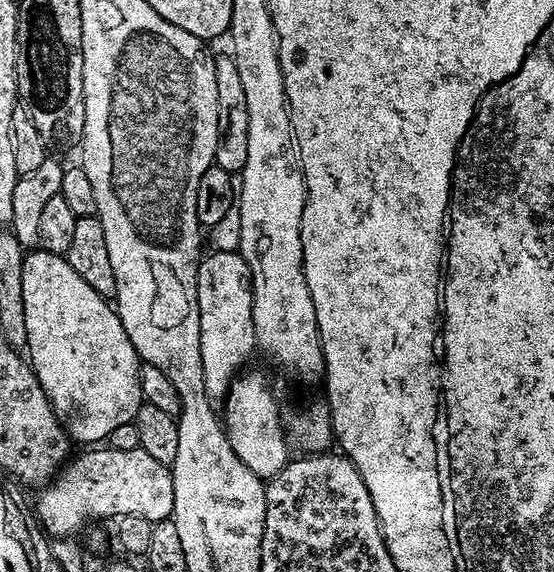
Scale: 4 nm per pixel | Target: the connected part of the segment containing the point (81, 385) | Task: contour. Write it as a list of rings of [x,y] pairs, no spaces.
[[[39,247],[25,252],[24,262],[22,263],[22,303],[26,306],[26,357],[30,362],[32,369],[36,373],[38,383],[42,383],[42,391],[50,399],[54,407],[54,415],[60,421],[60,425],[68,432],[69,438],[73,442],[85,441],[85,446],[92,447],[97,443],[107,442],[110,431],[115,431],[117,427],[130,425],[135,422],[141,405],[145,404],[142,383],[140,382],[141,359],[136,353],[134,343],[130,343],[130,335],[126,335],[126,327],[122,327],[122,319],[117,315],[113,302],[107,297],[98,295],[74,267],[70,267],[67,256],[58,253],[48,253],[45,249]]]

